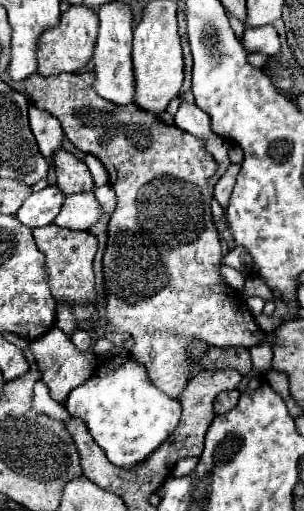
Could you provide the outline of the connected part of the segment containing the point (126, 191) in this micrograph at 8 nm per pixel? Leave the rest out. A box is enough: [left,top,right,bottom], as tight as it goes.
[26,73,266,399]

